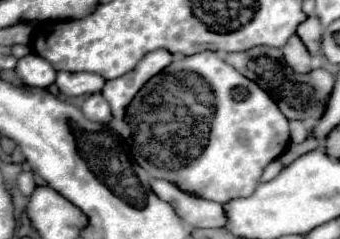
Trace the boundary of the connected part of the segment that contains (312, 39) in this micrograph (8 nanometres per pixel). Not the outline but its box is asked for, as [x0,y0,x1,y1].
[297,17,323,55]

